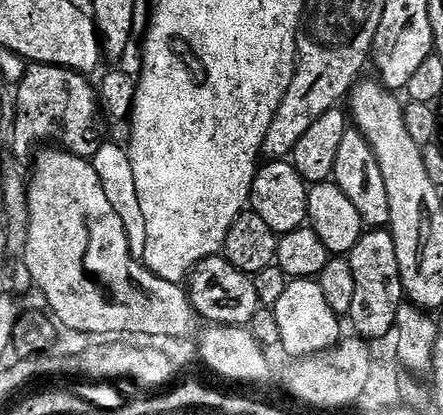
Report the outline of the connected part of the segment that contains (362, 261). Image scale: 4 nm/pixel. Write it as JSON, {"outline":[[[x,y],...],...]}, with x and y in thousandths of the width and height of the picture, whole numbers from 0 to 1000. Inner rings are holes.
{"outline":[[[828,554],[797,593],[788,612],[797,641],[797,682],[806,687],[797,706],[797,737],[788,773],[808,807],[831,824],[880,812],[892,795],[896,747],[914,730],[914,706],[905,680],[905,651],[896,641],[896,593],[880,557]]]}

